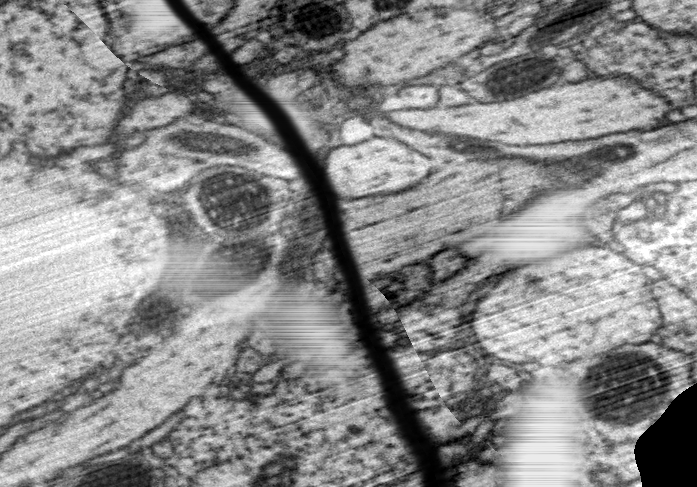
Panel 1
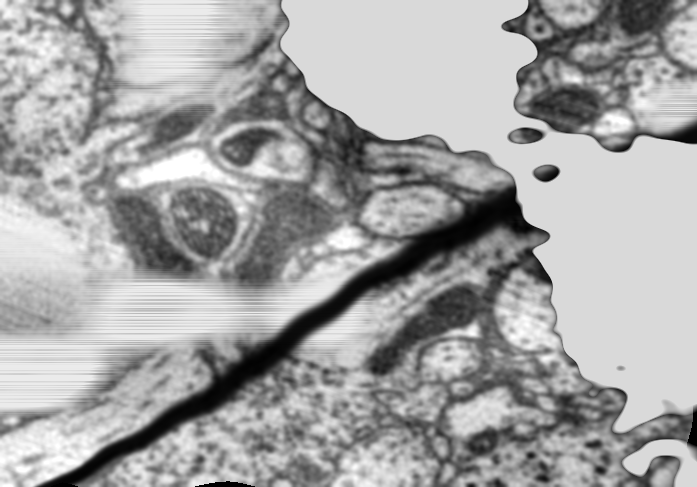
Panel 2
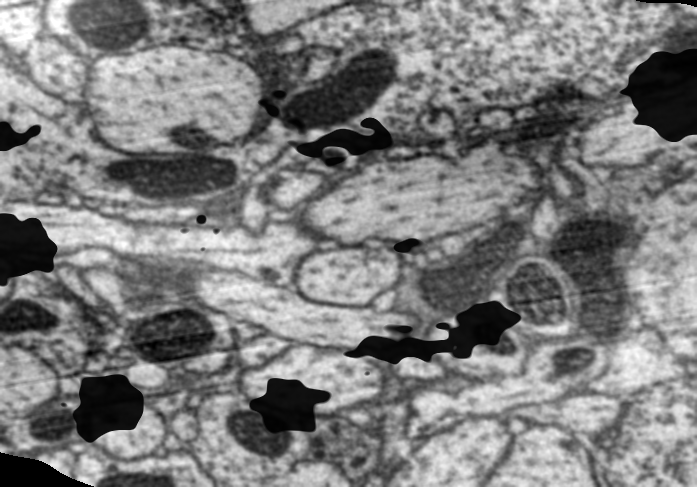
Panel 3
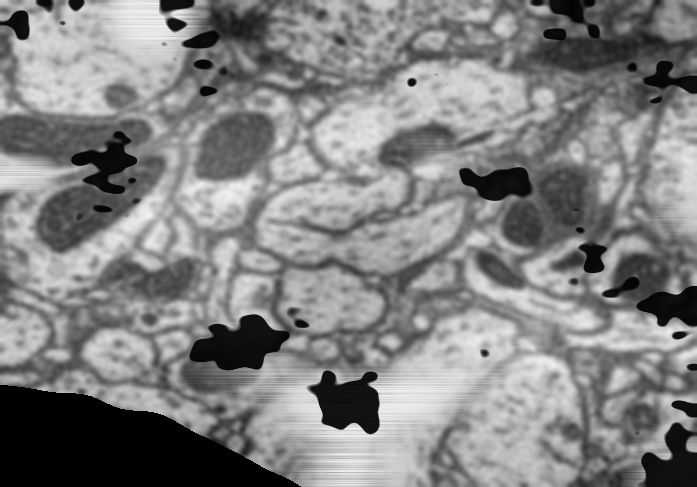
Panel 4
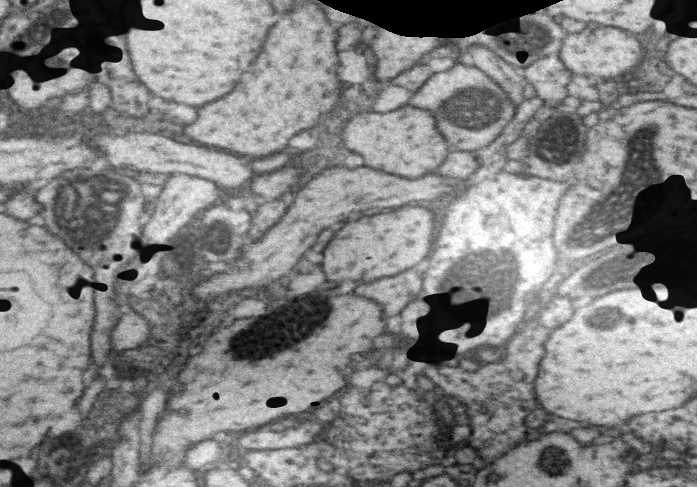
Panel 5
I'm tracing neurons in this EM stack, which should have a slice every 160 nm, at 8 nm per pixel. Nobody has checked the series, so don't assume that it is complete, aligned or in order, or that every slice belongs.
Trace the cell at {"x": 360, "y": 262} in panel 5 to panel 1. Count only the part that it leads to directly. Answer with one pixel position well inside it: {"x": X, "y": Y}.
{"x": 378, "y": 167}

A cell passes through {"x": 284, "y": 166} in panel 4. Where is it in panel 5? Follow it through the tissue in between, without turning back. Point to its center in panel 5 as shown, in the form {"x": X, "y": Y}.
{"x": 392, "y": 294}

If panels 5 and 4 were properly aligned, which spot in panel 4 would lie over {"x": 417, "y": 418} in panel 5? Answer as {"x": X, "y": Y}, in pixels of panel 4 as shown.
{"x": 319, "y": 30}

